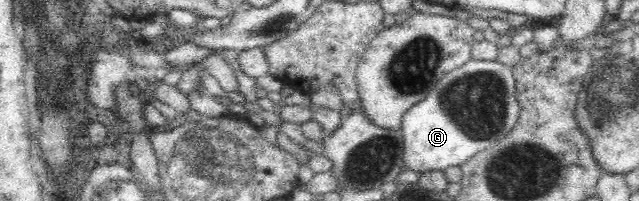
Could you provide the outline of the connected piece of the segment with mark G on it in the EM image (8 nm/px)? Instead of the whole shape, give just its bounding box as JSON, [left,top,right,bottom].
[401,60,521,175]

